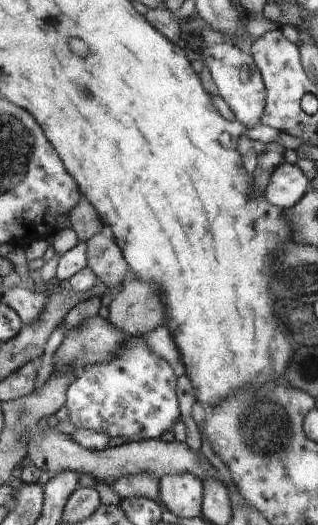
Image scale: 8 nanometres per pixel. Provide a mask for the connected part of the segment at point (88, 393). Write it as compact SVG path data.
M133 336L120 355L104 363L88 365L78 377L78 381L68 387L66 407L68 419L79 429L93 429L100 433L108 433L110 437L127 437L129 442L144 441L144 439L162 439L170 437L174 421L178 419L178 399L176 399L176 375L174 365L158 351L150 347L146 337Z

